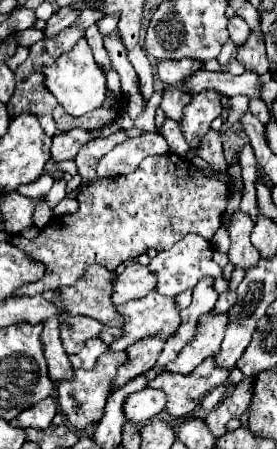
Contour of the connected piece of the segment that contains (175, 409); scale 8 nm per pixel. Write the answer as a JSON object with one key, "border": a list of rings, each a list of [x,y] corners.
{"border":[[[207,358],[191,374],[181,376],[181,374],[165,372],[153,378],[147,388],[163,390],[167,396],[165,410],[171,416],[179,418],[193,412],[195,406],[205,398],[205,394],[209,394],[215,386],[221,386],[227,382],[227,376],[229,376],[229,370],[217,368],[213,358]]]}

